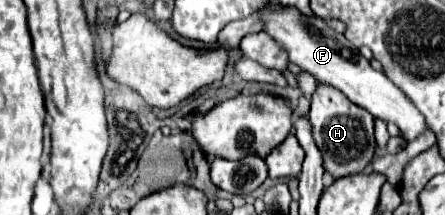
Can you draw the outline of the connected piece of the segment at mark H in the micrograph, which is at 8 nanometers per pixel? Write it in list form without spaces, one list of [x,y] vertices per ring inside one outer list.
[[[318,85],[310,97],[310,123],[314,125],[314,141],[324,157],[324,169],[336,179],[362,171],[374,155],[374,117],[366,109],[354,105],[344,93],[328,85]]]

